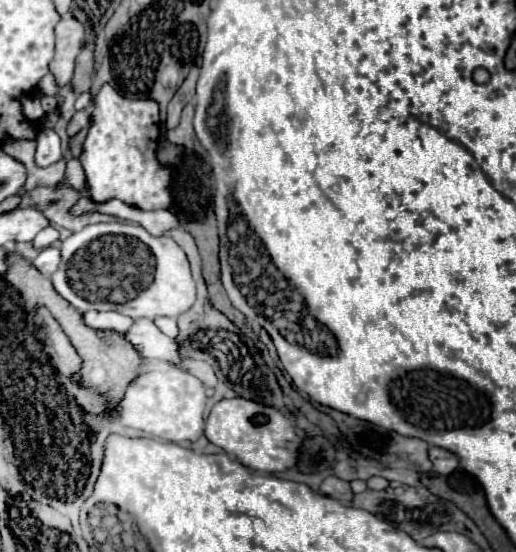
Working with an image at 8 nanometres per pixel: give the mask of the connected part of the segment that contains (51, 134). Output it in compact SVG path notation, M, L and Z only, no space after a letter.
M43 129L36 137L36 142L35 162L37 166L47 167L63 159L61 139L53 129Z

